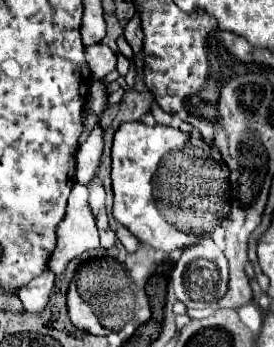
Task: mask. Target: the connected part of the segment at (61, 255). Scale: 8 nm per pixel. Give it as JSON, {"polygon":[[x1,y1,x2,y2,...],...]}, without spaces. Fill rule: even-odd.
{"polygon":[[74,184,68,196,66,214,56,228,56,248,48,266,54,274,62,274,72,258,98,246,98,228,88,206,88,190,82,184]]}

